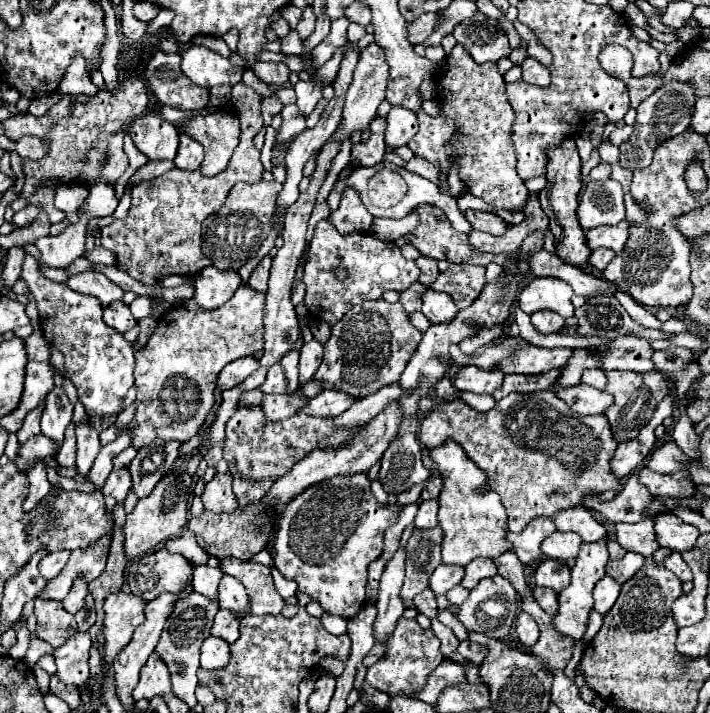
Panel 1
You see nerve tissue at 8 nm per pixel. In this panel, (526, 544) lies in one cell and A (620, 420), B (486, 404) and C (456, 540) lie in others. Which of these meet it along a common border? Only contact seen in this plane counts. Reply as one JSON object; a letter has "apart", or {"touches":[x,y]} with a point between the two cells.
{"A":"apart","B":"apart","C":{"touches":[508,541]}}

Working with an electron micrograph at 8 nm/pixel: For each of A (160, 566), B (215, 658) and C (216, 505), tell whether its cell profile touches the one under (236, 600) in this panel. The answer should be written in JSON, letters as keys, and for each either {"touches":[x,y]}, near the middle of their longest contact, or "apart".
{"A":"apart","B":"apart","C":"apart"}

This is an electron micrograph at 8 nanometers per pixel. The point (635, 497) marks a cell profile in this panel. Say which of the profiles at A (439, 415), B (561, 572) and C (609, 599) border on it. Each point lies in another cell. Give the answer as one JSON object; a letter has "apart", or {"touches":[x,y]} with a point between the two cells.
{"A":{"touches":[590,494]},"B":"apart","C":"apart"}

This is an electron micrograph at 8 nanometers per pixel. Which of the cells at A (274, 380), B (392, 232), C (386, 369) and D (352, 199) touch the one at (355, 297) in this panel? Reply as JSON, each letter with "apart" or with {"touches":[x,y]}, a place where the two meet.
{"A":"apart","B":{"touches":[379,238]},"C":{"touches":[355,305]},"D":{"touches":[343,233]}}

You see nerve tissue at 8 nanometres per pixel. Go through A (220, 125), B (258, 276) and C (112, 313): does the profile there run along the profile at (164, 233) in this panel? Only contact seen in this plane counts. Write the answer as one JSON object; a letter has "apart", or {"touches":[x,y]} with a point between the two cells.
{"A":{"touches":[233,151]},"B":"apart","C":"apart"}

